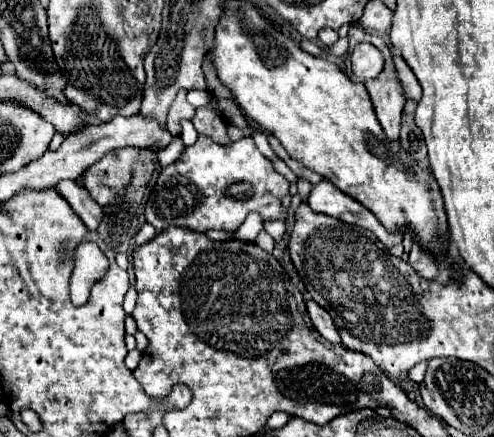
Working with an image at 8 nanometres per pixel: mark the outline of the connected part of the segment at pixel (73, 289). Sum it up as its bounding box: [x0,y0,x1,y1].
[69,243,109,305]

